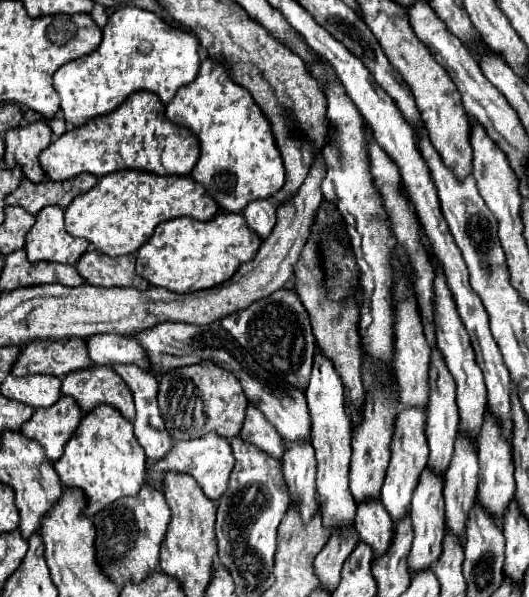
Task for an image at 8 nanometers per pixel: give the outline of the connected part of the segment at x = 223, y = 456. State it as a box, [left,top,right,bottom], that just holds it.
[147,434,235,500]

